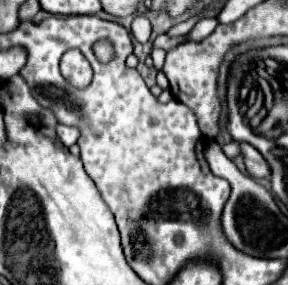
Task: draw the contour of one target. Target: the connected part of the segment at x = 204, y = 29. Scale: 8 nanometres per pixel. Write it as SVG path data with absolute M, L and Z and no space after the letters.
M202 18L194 30L190 32L190 40L204 40L206 36L210 36L214 32L214 28L218 26L218 20L216 18Z

